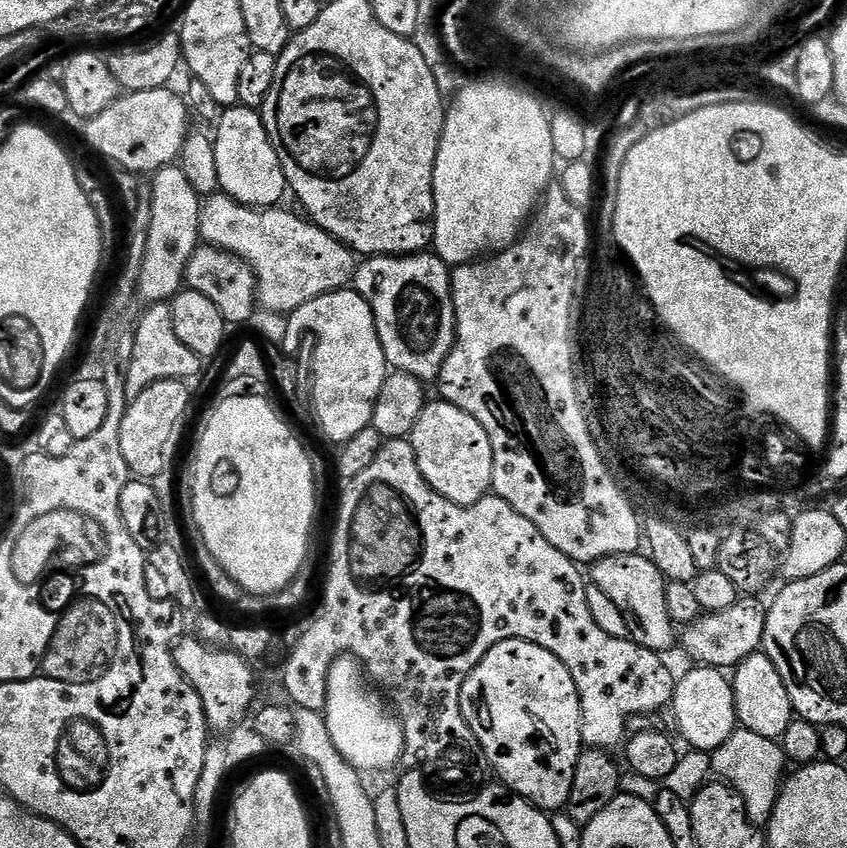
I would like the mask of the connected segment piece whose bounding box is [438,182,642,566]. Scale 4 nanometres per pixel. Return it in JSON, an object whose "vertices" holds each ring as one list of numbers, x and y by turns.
{"vertices":[[558,182,553,183,539,201,530,223,525,227,519,240,514,241,502,252,481,258,471,264,457,264,451,269,456,341,438,377,438,385,440,384,438,396,448,404,466,410,466,414,474,417,486,430,486,438,490,438,490,446,494,454,492,475,494,495,502,498,510,506,514,506,514,510,518,510,522,518,534,522,542,538,549,540,559,552,569,556,577,565,591,566,607,556,630,556,639,553,642,548,642,528,640,532,640,520,636,517,631,502,624,497,625,489,610,471,600,451,600,445,594,439,594,432,592,436,591,430,588,429,588,416,580,405,580,392,576,389,576,368,572,365,572,299,576,296,576,271,579,270,580,263,588,252,588,220,584,216,587,216,585,209,574,206,570,198,566,198,566,190,562,190]]}

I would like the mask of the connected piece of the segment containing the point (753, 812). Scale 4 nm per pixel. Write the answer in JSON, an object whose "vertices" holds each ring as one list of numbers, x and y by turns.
{"vertices":[[737,727,730,738,726,738,726,742,711,753,711,771,720,775,717,777,740,795,748,821,757,826,767,825,772,817,780,796,780,785,786,776,784,768,784,750,777,741,762,738,762,734,754,734,742,727]]}

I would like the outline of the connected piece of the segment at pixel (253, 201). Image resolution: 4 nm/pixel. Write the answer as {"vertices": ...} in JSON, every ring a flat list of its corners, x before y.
{"vertices":[[233,106,219,113,220,121,216,124,216,136,212,140,214,146,214,163,218,165,219,191,225,196,234,198,247,208,274,208,289,191,288,180,282,170,282,162,266,134,263,115,257,109]]}

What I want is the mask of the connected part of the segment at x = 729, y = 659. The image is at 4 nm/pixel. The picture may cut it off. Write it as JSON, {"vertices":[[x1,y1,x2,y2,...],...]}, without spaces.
{"vertices":[[752,598,737,600,730,610,705,612,696,617,682,632,682,647,697,665,721,670,735,669,737,664,761,651,766,630,766,608]]}

